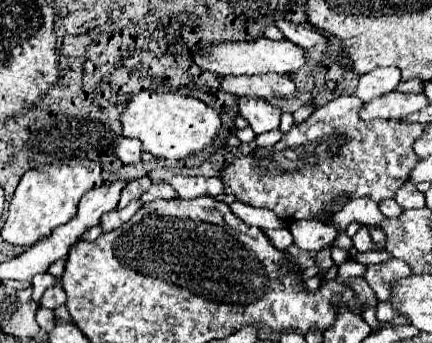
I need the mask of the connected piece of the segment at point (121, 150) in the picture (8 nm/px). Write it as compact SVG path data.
M121 138L115 146L115 156L123 162L123 164L133 164L141 160L141 142L133 140L133 138Z

